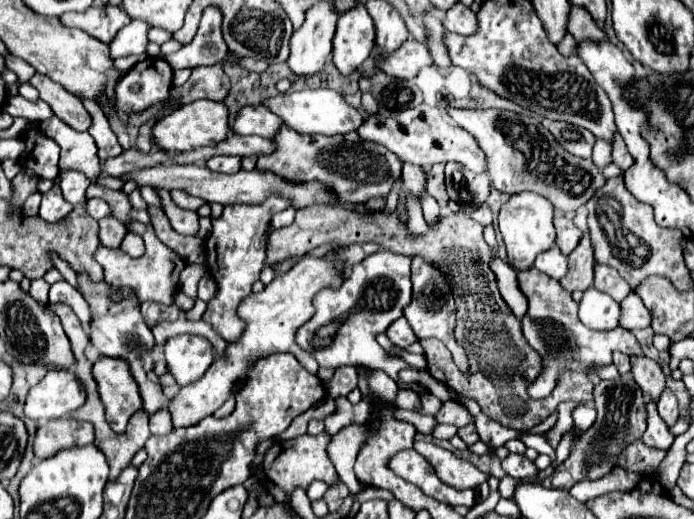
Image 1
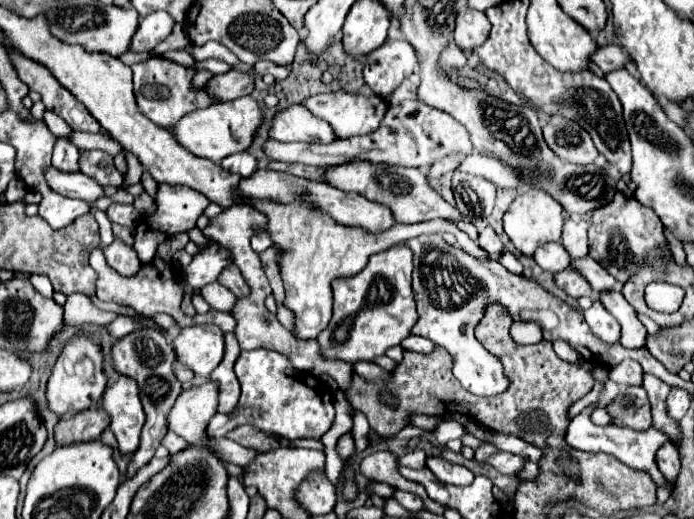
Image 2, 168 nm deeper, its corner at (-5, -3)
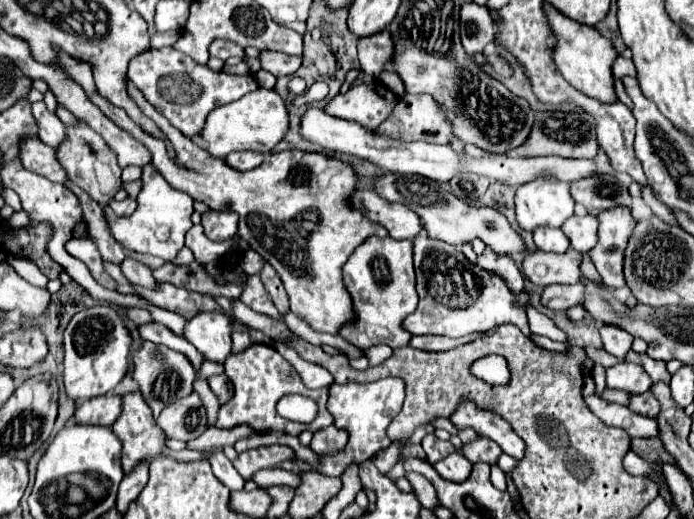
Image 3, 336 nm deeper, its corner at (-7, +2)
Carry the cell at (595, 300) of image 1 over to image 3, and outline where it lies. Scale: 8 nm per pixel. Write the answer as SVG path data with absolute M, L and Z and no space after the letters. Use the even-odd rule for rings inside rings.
M601 327L601 341L607 353L615 357L625 357L633 345L633 335L621 331L619 327Z

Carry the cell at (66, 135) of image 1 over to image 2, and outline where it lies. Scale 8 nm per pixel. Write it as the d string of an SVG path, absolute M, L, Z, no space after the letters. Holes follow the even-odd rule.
M45 112L45 116L43 116L43 120L45 120L45 124L47 124L47 128L57 136L57 138L65 138L65 140L69 140L71 138L71 128L69 128L69 124L61 118L61 116L57 116L55 112Z

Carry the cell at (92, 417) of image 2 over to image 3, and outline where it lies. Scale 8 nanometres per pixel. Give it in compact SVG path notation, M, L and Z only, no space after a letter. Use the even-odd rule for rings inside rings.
M103 395L81 403L75 411L75 421L89 425L113 425L119 415L121 415L121 397Z

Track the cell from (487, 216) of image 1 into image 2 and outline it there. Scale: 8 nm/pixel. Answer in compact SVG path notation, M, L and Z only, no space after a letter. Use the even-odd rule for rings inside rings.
M487 226L487 228L483 228L483 230L479 232L477 244L479 244L481 248L485 248L489 254L495 254L495 256L493 256L495 260L497 260L497 256L503 252L503 244L501 244L499 236L495 234L495 230L493 230L491 226Z

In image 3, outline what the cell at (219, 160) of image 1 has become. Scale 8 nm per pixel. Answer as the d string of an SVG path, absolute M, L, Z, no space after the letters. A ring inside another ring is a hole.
M243 151L243 153L229 153L225 157L225 163L237 171L251 171L255 169L259 163L263 161L263 155L251 153L251 151Z

